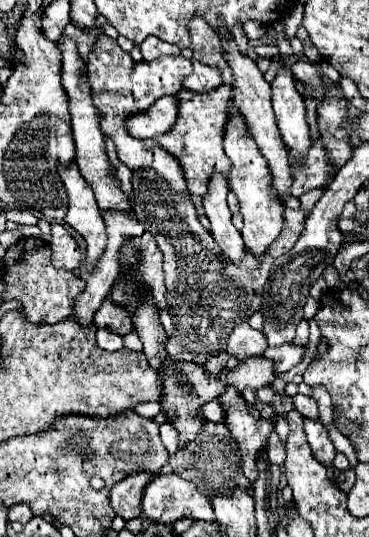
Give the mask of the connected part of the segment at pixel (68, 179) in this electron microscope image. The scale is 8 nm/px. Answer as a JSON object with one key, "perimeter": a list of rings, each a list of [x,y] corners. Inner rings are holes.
{"perimeter":[[[71,161],[69,165],[59,165],[59,177],[69,197],[65,223],[69,223],[87,241],[85,265],[91,271],[93,263],[103,253],[107,241],[97,201],[93,201],[93,189],[85,185],[85,177],[81,177],[81,171],[77,169],[75,161]]]}

